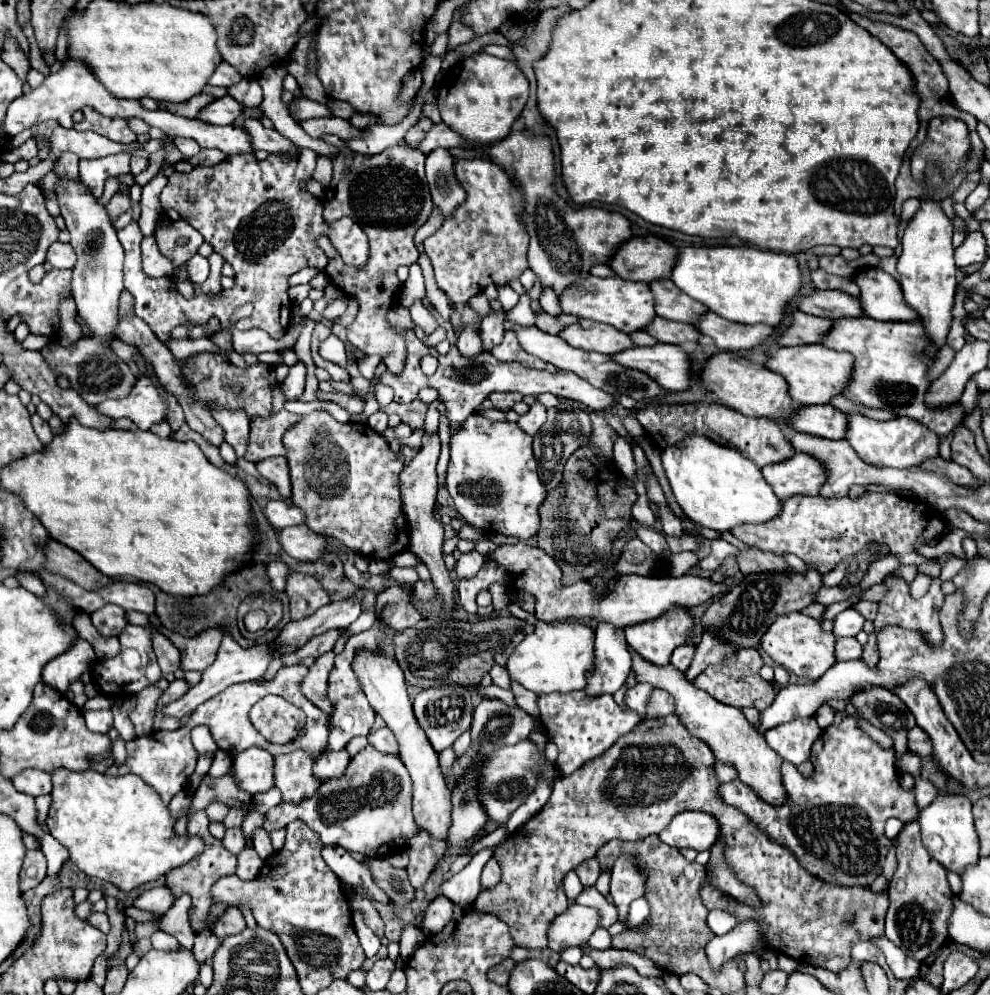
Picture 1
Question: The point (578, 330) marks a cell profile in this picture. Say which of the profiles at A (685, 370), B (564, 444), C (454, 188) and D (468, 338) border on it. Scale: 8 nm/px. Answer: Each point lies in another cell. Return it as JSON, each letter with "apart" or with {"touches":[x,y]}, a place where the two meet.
{"A":{"touches":[623,351]},"B":"apart","C":"apart","D":"apart"}

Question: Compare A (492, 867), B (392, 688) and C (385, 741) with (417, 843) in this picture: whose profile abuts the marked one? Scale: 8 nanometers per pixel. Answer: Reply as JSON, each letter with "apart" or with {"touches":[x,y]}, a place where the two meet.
{"A":"apart","B":{"touches":[432,837]},"C":"apart"}

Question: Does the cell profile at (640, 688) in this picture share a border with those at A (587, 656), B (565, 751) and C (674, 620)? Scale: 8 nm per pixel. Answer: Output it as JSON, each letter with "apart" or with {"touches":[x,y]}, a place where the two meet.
{"A":"apart","B":{"touches":[636,713]},"C":"apart"}

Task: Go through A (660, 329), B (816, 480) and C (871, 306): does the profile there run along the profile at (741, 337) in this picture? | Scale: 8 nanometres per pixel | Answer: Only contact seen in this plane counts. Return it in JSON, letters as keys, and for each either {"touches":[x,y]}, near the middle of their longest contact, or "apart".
{"A":{"touches":[698,330]},"B":"apart","C":"apart"}

